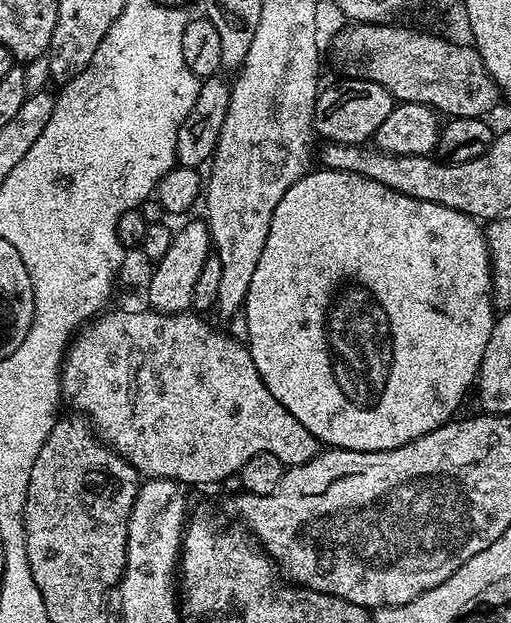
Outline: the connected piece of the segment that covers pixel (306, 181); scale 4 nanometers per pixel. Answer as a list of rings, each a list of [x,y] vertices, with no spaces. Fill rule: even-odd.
[[[310,170],[295,182],[279,198],[279,206],[275,206],[275,214],[271,218],[271,230],[267,230],[267,243],[263,246],[263,254],[259,254],[259,266],[255,266],[255,274],[251,277],[251,286],[247,286],[247,298],[243,309],[245,316],[245,332],[249,335],[247,347],[251,358],[255,362],[255,370],[263,378],[267,390],[275,394],[275,398],[299,422],[315,437],[322,445],[330,449],[346,448],[352,452],[382,452],[403,446],[421,435],[417,432],[417,404],[453,404],[455,405],[455,360],[477,360],[483,362],[483,350],[487,350],[487,342],[491,342],[491,330],[495,319],[495,305],[493,302],[493,267],[489,264],[489,247],[485,241],[485,233],[482,225],[474,220],[472,216],[463,214],[459,210],[451,210],[442,204],[435,202],[423,202],[419,198],[411,198],[407,194],[399,194],[379,182],[371,182],[371,178],[363,178],[359,174],[350,172],[331,172],[328,170]]]

